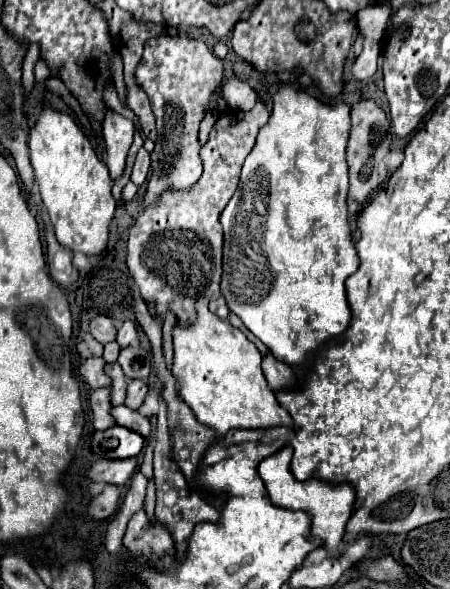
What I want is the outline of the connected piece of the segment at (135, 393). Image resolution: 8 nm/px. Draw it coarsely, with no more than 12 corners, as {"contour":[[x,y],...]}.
{"contour":[[130,380],[124,404],[132,410],[142,406],[148,384]]}

